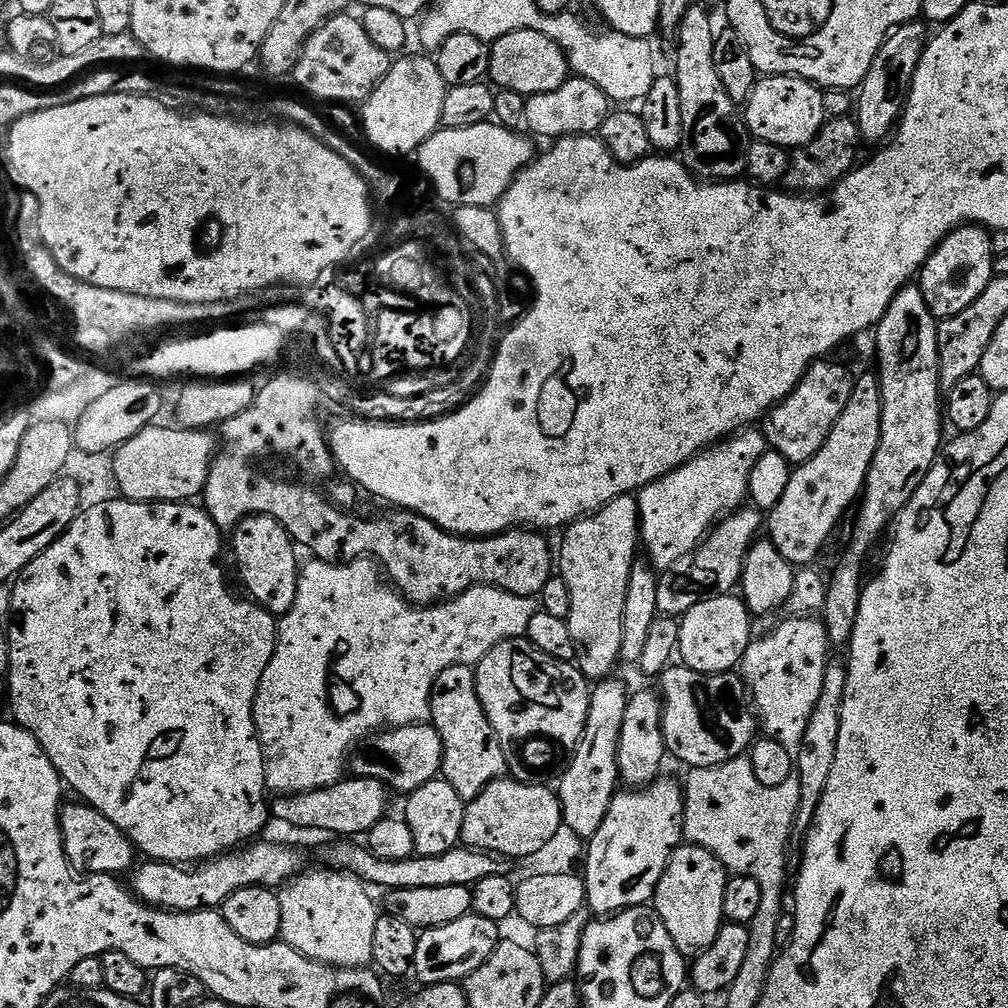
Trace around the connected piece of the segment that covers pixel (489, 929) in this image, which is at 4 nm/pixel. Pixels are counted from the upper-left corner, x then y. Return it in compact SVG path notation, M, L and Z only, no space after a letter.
M475 914L458 918L458 922L446 922L446 926L425 928L418 935L412 972L424 986L467 981L494 954L500 941L497 921Z

